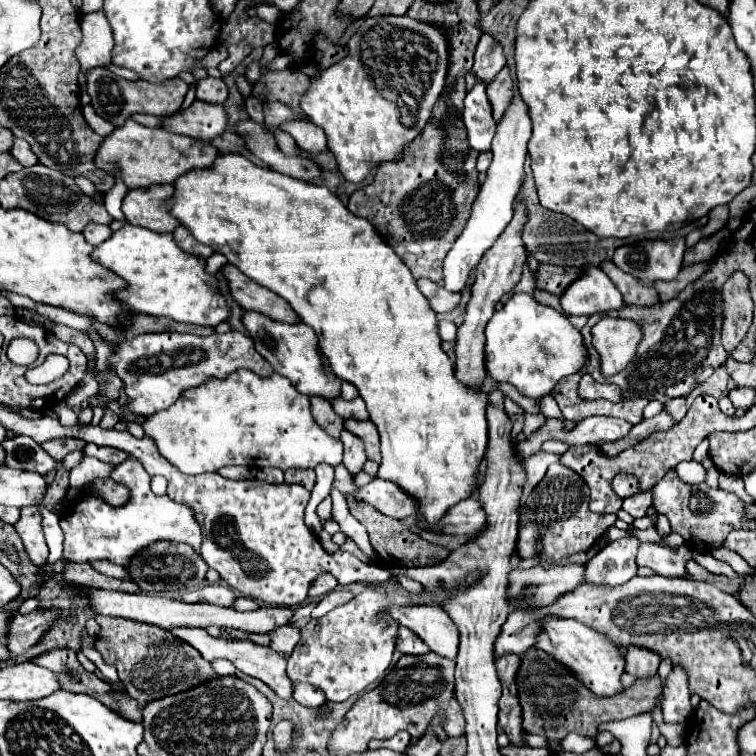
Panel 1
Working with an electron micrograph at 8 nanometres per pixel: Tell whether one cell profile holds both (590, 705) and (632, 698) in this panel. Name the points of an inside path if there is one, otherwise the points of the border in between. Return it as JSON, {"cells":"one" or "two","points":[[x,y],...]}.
{"cells":"one","points":[[611,702]]}

